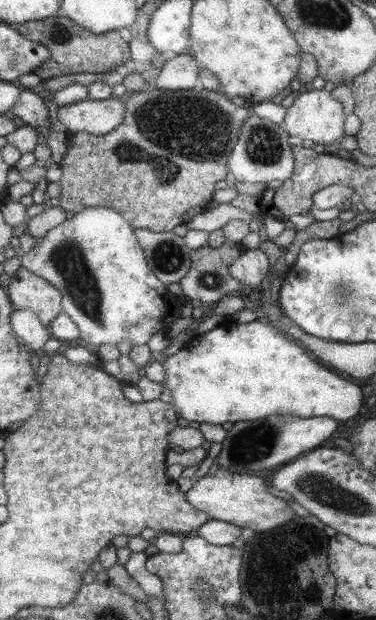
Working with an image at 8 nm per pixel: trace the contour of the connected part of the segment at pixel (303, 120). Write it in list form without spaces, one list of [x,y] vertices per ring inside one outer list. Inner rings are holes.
[[[325,90],[306,91],[297,95],[291,106],[287,108],[282,126],[289,136],[299,137],[302,140],[309,139],[314,144],[320,143],[321,145],[341,141],[341,148],[353,151],[357,147],[357,140],[353,135],[345,136],[343,132],[344,117],[345,111],[342,102],[332,98],[329,92]]]

